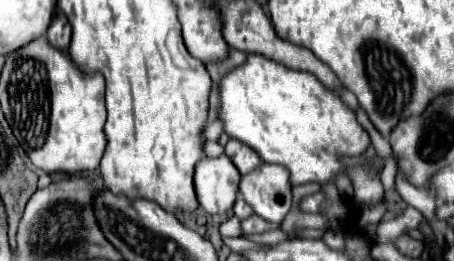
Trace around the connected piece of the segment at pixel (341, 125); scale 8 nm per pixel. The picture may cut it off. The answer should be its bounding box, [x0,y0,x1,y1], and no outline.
[216,53,370,185]

